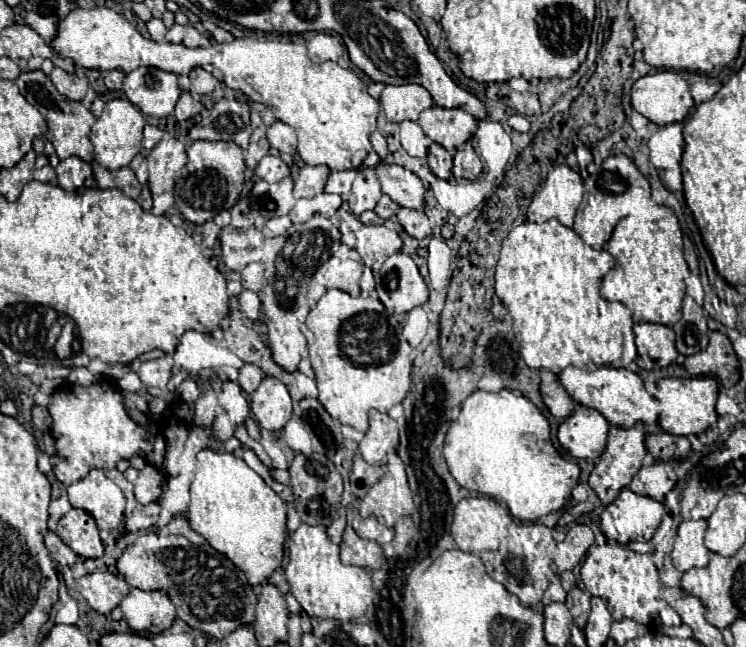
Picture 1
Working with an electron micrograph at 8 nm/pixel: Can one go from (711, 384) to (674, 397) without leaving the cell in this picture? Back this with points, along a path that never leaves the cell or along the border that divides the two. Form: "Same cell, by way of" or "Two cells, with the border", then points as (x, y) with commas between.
Same cell, by way of (676, 399)

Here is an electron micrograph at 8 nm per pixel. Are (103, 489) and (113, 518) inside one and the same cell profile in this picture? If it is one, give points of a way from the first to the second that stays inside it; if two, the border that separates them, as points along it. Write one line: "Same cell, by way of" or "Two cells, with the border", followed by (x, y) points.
Same cell, by way of (107, 504)

